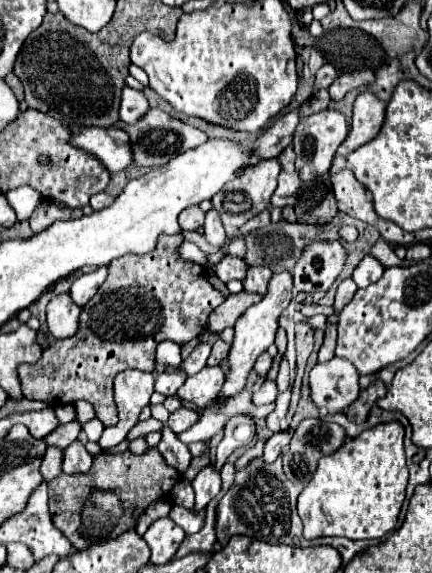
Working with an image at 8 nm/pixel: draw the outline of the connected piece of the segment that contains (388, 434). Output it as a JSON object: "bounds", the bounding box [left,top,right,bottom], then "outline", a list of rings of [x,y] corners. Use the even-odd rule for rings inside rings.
{"bounds":[298,421,408,539],"outline":[[[398,421],[380,423],[356,439],[346,441],[336,453],[320,459],[312,481],[298,497],[298,515],[304,523],[304,539],[318,537],[346,537],[346,539],[374,539],[384,537],[396,529],[398,513],[404,503],[404,491],[408,485],[408,467],[404,455],[404,427]]]}

